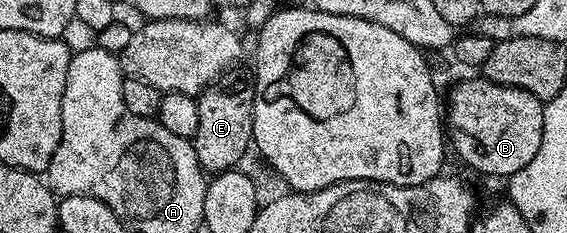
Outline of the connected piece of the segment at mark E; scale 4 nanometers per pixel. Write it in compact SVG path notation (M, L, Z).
M206 87L196 96L199 109L199 129L191 142L199 157L199 165L207 173L232 171L253 142L253 89L245 87Z

